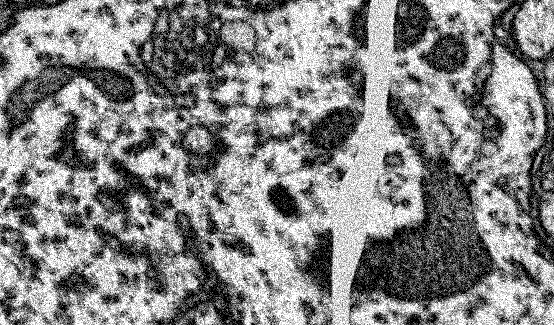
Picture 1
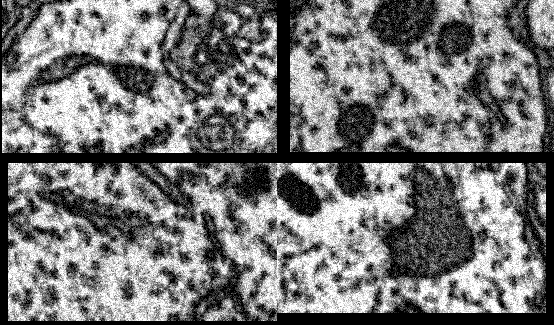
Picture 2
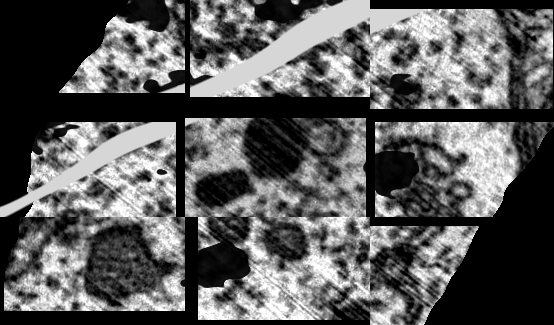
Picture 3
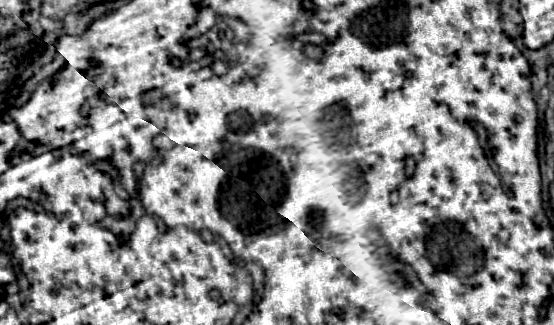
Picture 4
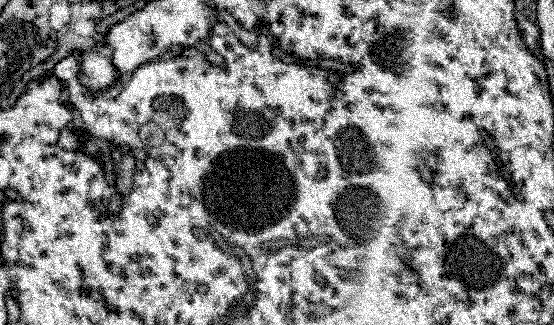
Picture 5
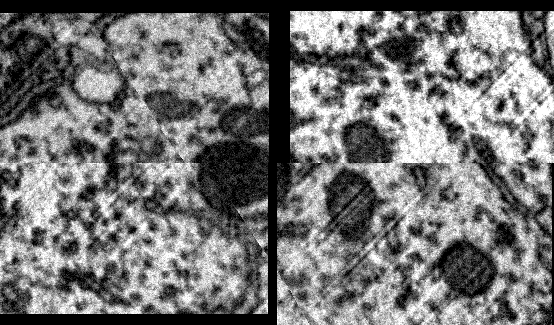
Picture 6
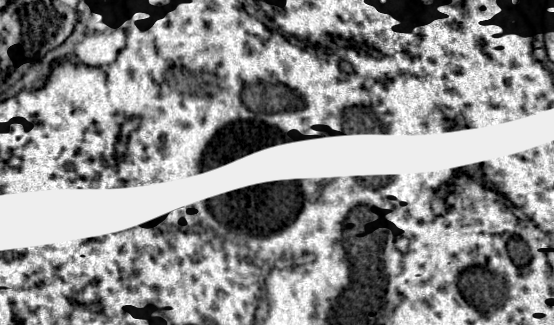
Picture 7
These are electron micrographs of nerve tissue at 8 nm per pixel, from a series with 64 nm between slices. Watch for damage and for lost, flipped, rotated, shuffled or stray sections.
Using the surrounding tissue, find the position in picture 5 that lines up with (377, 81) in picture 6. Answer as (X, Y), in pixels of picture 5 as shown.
(371, 86)

